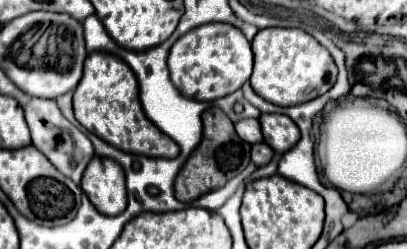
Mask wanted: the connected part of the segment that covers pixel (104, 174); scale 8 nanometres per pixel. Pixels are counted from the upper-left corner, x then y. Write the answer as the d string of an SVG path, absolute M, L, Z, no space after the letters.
M95 156L81 182L91 204L105 216L117 216L127 208L127 188L123 168L111 158Z

